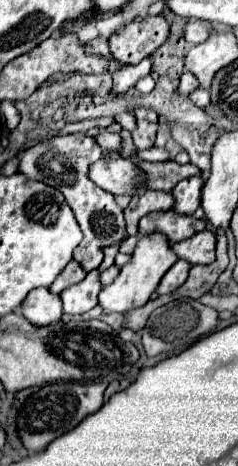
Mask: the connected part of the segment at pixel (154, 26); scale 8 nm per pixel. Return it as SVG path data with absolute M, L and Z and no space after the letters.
M165 16L135 18L135 22L109 38L109 48L119 64L137 64L151 56L167 38L169 22Z

